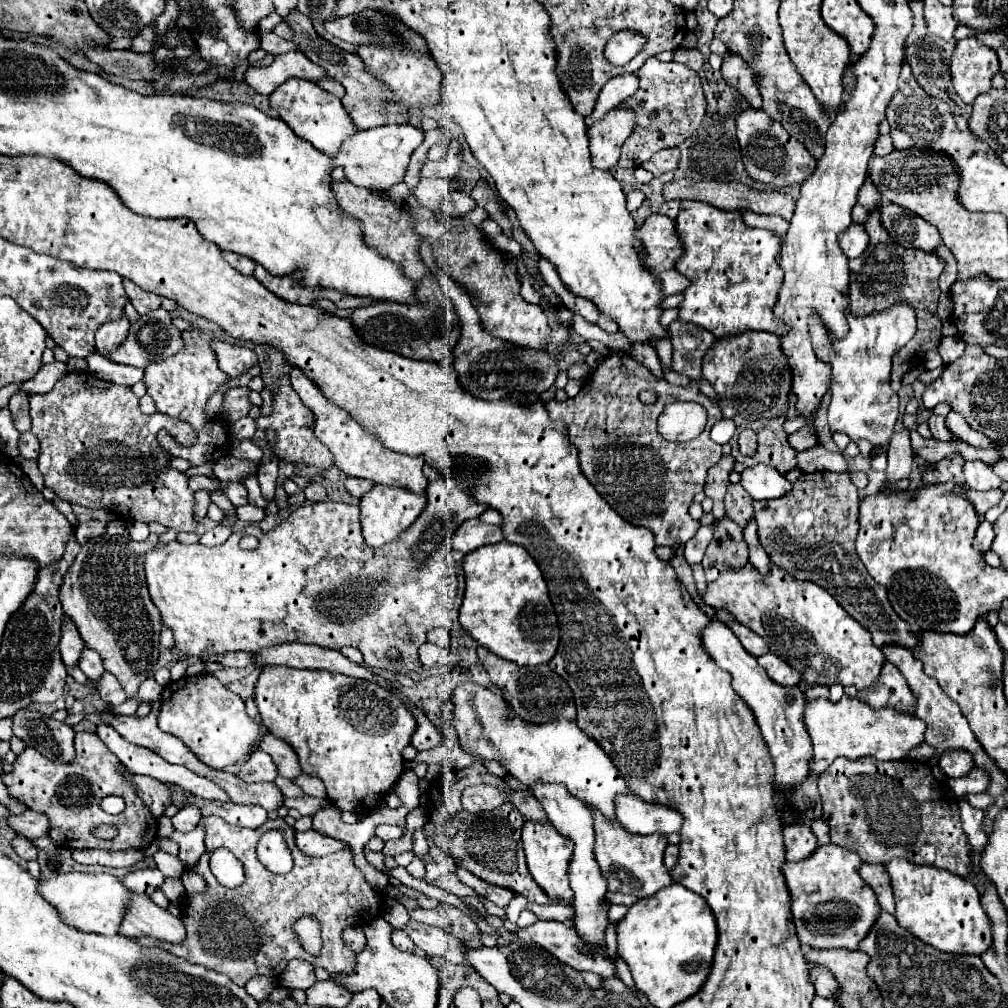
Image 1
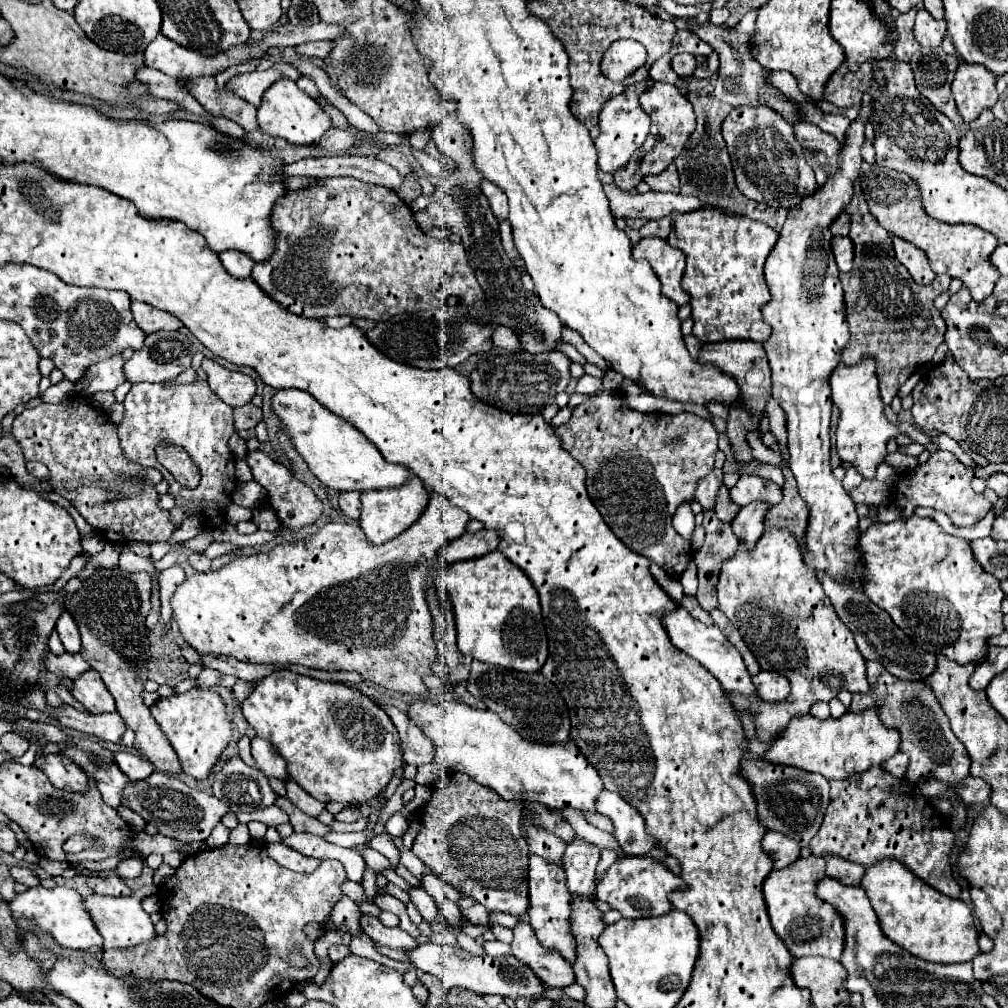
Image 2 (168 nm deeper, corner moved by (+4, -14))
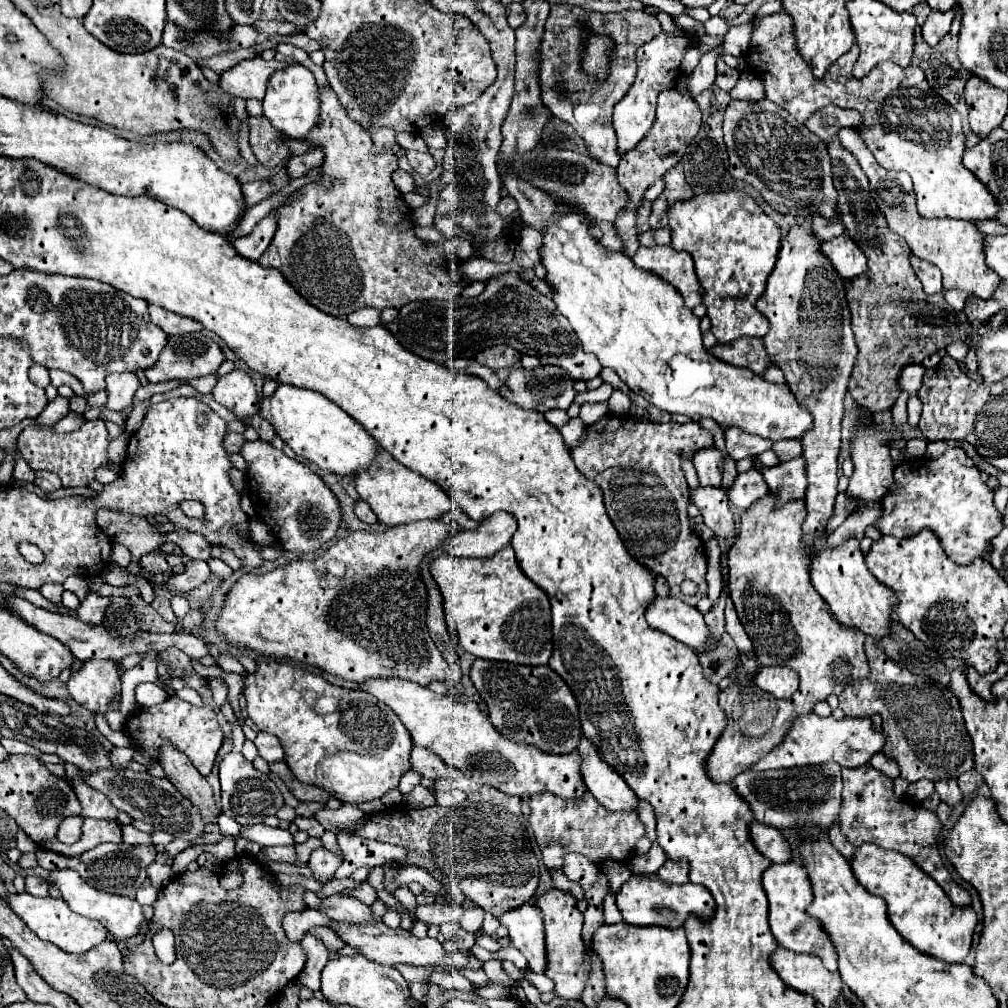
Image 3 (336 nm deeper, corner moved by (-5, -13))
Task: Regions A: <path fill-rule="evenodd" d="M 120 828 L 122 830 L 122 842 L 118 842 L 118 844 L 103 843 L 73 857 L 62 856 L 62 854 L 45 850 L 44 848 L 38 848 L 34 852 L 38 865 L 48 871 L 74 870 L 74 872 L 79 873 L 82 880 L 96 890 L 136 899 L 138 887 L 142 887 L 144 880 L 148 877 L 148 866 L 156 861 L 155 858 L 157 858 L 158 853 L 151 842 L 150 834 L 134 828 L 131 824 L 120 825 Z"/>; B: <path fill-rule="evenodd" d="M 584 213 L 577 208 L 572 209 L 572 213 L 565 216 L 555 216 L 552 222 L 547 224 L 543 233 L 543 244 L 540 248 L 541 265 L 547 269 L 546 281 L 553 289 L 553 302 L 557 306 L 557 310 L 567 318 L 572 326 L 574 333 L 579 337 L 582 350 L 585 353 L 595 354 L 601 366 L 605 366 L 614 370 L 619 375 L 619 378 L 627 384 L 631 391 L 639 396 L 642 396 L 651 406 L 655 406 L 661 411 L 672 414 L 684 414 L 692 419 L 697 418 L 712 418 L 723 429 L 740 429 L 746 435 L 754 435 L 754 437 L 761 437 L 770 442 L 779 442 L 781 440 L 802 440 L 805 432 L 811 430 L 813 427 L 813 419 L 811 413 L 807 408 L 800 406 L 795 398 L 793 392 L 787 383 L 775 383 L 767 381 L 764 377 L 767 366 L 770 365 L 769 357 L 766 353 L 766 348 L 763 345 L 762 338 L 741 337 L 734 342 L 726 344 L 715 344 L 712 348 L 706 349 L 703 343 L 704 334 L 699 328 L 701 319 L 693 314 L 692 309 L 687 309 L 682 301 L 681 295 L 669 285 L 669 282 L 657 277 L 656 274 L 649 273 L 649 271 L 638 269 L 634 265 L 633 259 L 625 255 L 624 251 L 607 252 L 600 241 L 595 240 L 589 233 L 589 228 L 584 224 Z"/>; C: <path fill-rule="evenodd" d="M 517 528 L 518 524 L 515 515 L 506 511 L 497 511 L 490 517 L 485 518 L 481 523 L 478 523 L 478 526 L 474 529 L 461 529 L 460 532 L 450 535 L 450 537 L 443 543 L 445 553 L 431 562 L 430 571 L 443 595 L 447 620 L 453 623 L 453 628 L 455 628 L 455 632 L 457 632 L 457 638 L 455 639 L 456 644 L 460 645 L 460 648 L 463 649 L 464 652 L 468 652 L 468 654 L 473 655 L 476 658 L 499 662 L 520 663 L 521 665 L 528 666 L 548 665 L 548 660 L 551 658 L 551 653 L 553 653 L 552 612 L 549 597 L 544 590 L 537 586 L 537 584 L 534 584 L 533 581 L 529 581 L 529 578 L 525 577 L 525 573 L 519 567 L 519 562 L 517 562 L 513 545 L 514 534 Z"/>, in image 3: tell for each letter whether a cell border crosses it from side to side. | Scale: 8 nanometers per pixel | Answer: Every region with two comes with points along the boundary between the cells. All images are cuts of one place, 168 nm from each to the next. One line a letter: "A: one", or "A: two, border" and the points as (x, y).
A: two, border (123, 841), (129, 844), (151, 843)
B: two, border (709, 349), (715, 357), (722, 361), (751, 369), (763, 375)
C: two, border (512, 543), (507, 543), (487, 557), (458, 556), (445, 553)

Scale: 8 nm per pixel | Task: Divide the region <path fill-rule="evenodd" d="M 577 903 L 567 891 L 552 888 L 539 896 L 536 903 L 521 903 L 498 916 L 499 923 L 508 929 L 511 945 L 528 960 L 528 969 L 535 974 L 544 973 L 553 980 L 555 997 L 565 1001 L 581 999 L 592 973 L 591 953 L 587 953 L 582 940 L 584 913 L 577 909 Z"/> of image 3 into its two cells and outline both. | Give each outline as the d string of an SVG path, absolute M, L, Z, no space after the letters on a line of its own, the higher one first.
M552 888L536 900L536 905L541 909L542 925L545 938L546 965L544 974L554 982L555 997L565 1001L581 999L585 985L592 973L590 963L591 953L587 953L582 940L582 927L584 913L577 908L578 901L567 891Z
M521 903L514 910L498 916L501 925L508 929L511 945L528 960L528 969L543 974L546 965L545 938L541 909L536 903Z

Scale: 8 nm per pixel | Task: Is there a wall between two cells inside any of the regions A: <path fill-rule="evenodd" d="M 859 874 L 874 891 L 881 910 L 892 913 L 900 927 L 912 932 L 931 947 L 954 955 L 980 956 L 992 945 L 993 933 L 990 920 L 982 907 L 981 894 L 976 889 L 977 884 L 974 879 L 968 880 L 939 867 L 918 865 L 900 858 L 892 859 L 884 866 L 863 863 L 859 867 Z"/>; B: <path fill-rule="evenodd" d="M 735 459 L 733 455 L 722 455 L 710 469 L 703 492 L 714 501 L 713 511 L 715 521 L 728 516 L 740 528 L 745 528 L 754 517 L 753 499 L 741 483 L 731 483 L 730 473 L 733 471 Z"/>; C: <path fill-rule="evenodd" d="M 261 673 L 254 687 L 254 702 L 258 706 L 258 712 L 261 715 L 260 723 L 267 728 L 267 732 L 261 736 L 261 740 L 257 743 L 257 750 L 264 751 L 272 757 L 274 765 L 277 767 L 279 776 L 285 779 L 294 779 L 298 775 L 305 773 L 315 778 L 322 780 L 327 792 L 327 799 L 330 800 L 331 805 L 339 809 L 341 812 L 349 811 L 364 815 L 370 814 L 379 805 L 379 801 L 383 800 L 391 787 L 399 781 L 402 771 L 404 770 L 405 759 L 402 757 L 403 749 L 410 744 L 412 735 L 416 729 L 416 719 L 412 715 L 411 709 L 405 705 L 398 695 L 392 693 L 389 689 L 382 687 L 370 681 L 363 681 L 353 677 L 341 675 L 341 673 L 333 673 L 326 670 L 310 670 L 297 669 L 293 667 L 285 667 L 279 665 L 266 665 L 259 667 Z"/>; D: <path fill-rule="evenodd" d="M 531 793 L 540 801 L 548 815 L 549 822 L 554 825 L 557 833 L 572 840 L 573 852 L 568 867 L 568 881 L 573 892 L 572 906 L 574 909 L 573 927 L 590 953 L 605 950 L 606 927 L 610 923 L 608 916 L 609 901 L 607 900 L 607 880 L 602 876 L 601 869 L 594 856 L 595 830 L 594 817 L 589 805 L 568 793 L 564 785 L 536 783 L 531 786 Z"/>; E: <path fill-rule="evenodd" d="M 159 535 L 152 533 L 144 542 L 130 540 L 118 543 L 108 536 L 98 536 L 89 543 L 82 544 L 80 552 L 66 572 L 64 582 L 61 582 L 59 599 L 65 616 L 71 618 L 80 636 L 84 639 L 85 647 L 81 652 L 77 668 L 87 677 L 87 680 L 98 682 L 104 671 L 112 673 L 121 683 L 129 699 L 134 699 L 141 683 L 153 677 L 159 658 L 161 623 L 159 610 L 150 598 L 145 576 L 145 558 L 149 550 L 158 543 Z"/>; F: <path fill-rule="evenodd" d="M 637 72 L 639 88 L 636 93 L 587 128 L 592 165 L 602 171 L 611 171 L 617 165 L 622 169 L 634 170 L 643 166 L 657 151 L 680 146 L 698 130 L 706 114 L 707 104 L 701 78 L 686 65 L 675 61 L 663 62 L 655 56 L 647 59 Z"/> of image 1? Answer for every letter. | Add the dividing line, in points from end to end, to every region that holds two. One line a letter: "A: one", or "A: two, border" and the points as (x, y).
A: two, border (883, 866), (889, 879), (893, 897), (893, 913)
B: two, border (730, 482), (723, 498), (726, 515)
C: two, border (267, 732), (269, 731), (281, 738), (293, 750), (302, 772)
D: one
E: two, border (85, 646), (92, 648), (99, 655), (104, 670)
F: two, border (622, 102), (628, 104), (632, 109), (635, 126), (633, 133), (621, 146), (617, 164)

